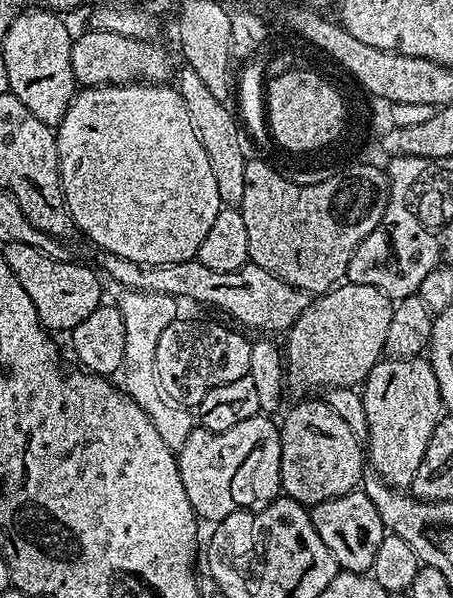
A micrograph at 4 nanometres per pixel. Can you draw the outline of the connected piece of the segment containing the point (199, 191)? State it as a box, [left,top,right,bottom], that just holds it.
[55,84,220,264]

